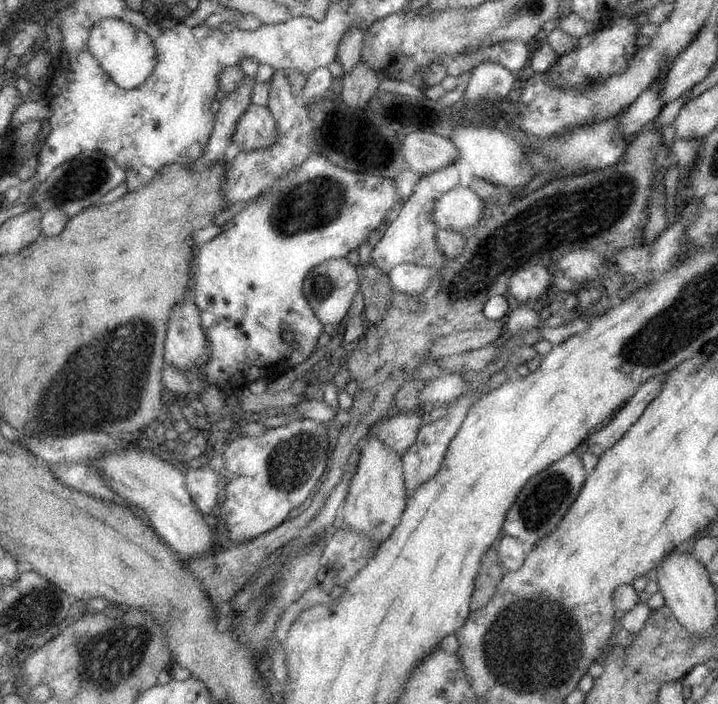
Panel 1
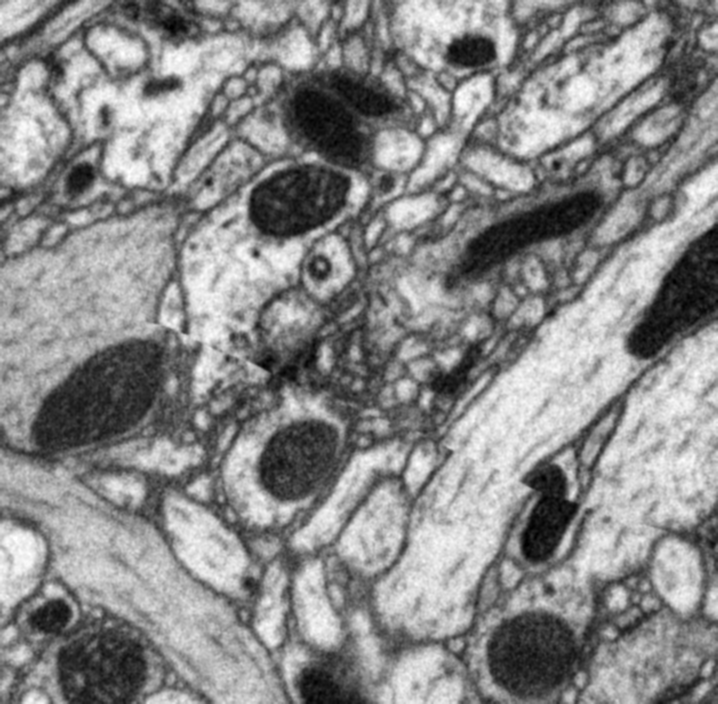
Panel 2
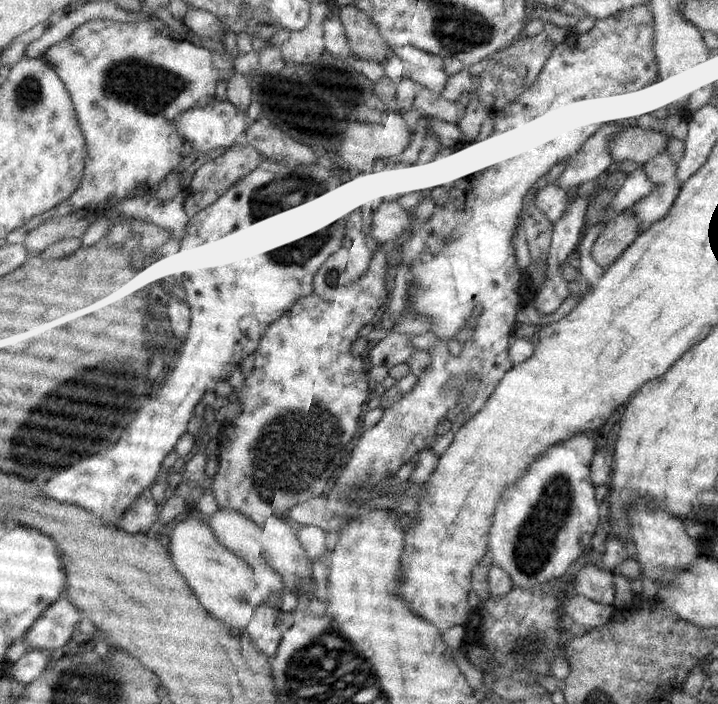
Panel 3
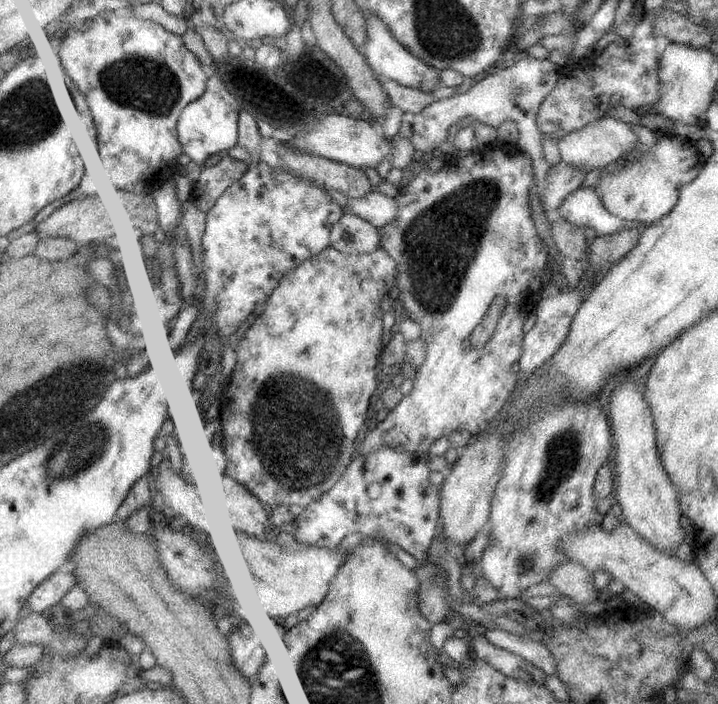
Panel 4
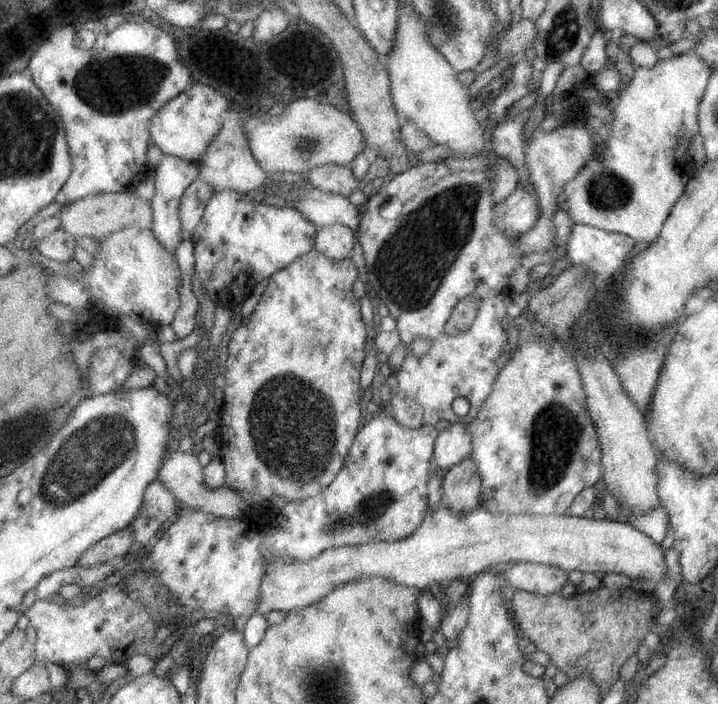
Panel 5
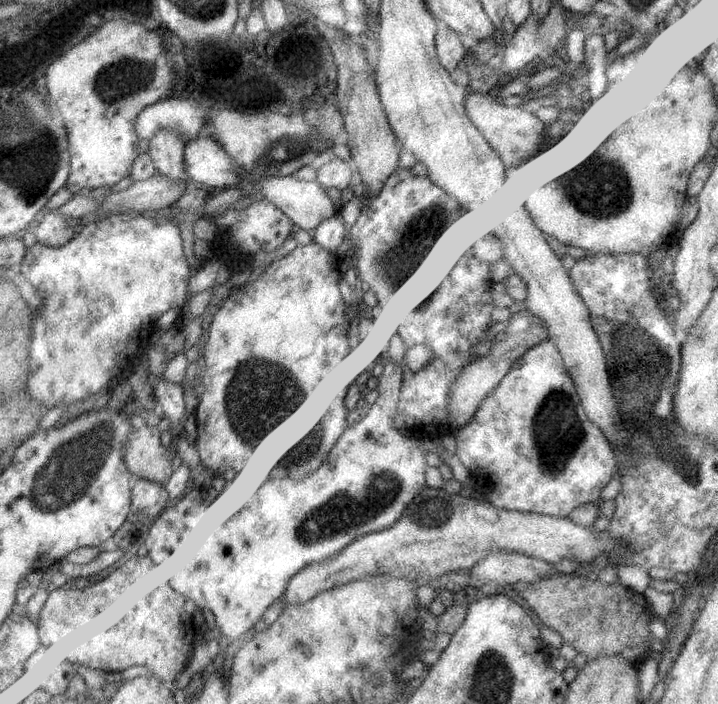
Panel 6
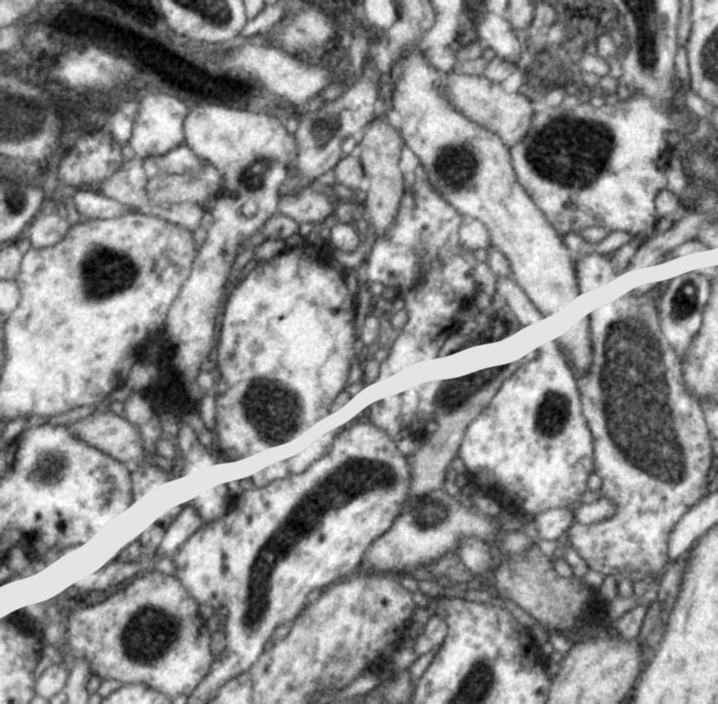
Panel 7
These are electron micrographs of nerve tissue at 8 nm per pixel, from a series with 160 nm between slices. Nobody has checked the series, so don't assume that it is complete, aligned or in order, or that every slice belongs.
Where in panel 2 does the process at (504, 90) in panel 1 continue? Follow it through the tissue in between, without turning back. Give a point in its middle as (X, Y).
(471, 98)

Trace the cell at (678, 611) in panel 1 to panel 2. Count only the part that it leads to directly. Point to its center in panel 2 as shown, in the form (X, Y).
(676, 569)

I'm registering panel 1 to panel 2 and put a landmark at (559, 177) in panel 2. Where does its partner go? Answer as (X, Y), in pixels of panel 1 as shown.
(576, 179)

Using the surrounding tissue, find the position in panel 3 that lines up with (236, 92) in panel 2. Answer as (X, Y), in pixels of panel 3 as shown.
(239, 96)

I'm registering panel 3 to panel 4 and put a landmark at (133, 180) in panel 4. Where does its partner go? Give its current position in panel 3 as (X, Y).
(121, 187)

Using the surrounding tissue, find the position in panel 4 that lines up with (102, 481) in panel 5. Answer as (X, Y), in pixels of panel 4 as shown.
(87, 478)

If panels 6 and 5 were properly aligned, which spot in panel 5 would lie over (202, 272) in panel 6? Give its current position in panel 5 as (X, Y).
(202, 285)

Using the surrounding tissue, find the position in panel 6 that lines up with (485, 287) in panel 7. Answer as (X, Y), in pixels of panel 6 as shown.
(486, 306)

